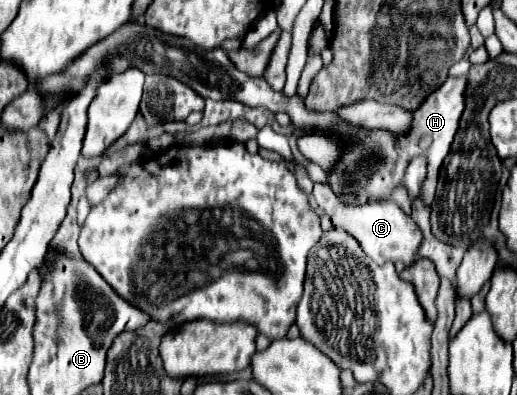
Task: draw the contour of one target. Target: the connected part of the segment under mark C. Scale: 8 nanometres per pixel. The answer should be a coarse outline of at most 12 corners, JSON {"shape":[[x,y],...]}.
{"shape":[[314,184],[334,228],[384,264],[412,266],[424,240],[396,202],[342,204]]}

